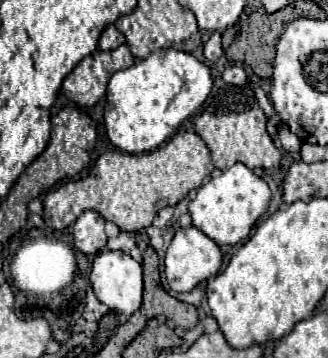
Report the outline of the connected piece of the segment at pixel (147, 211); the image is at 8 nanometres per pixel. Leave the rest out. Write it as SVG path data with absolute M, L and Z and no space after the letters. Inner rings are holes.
M180 129L170 141L142 155L108 151L98 157L90 173L78 181L68 181L50 191L44 199L44 223L62 231L72 225L86 209L100 213L122 231L140 231L150 227L156 213L182 201L192 189L198 189L214 171L206 143L194 133Z

